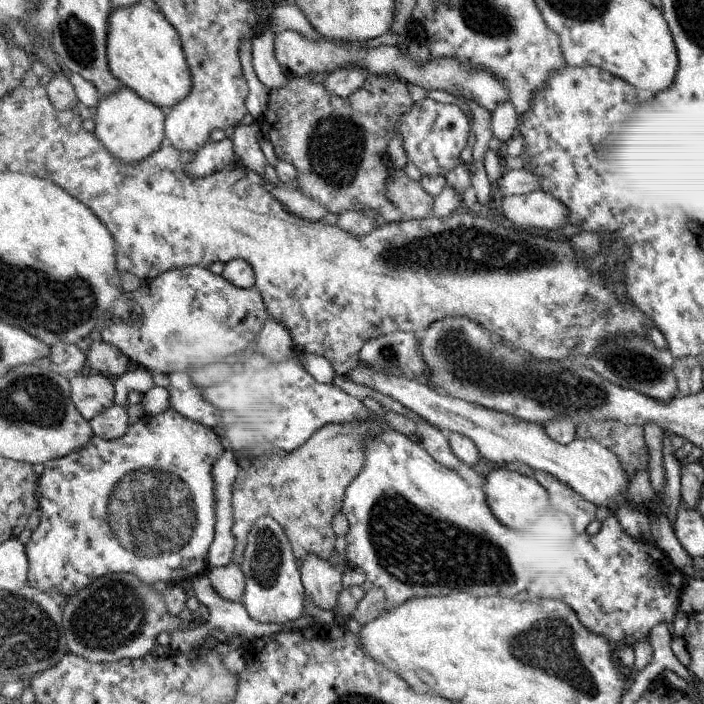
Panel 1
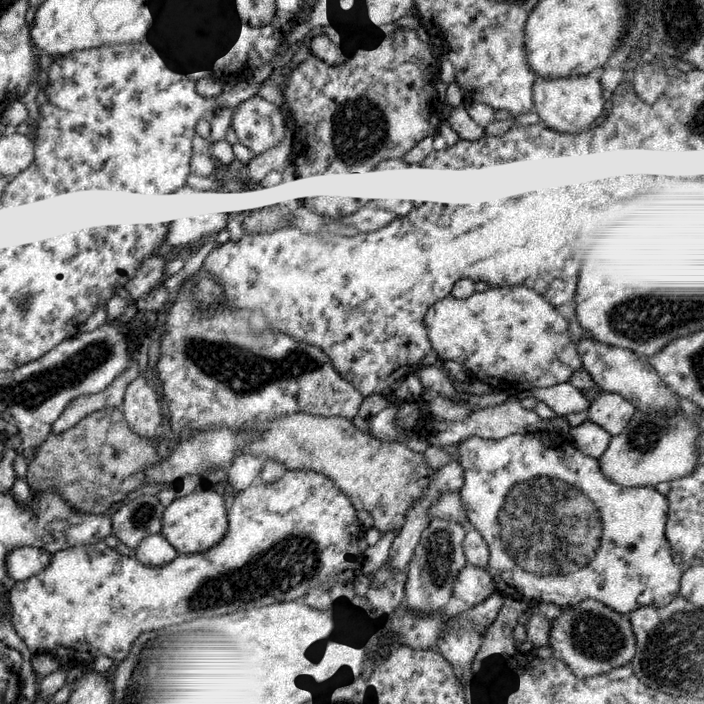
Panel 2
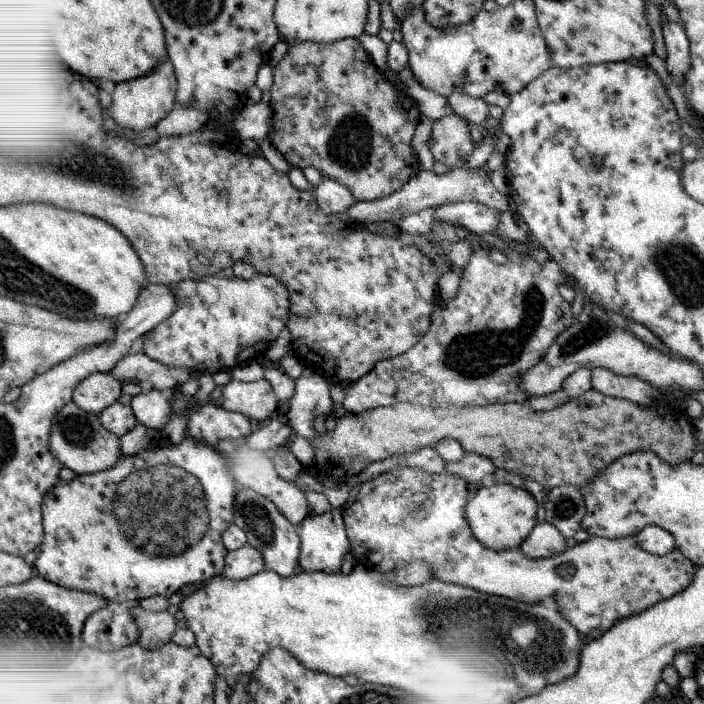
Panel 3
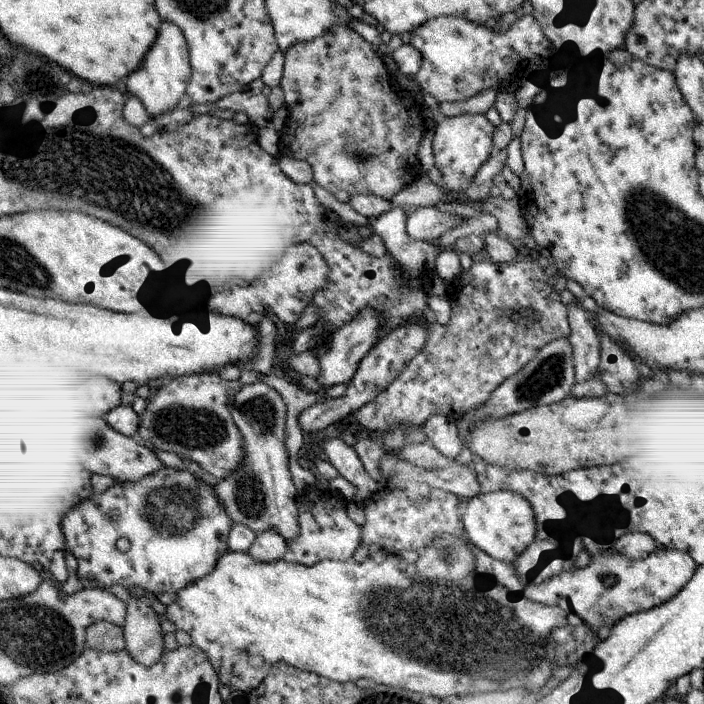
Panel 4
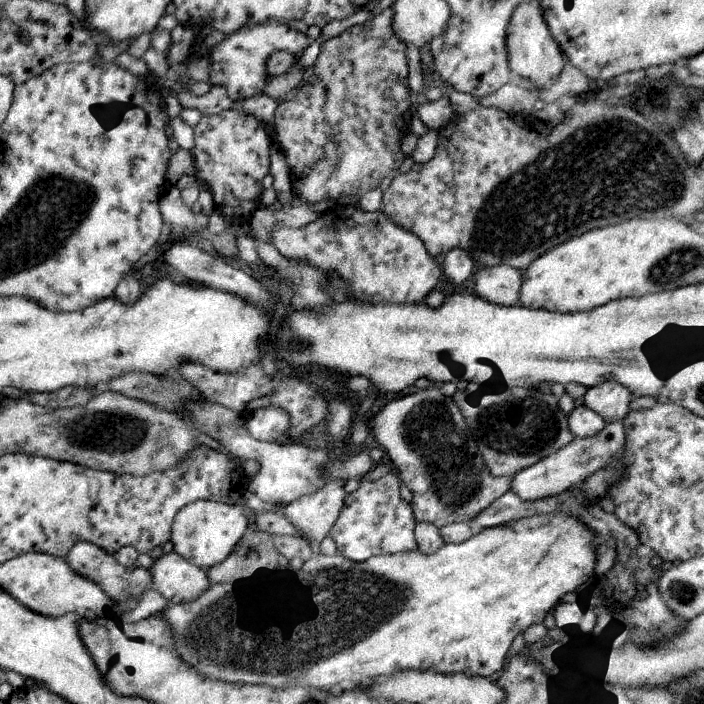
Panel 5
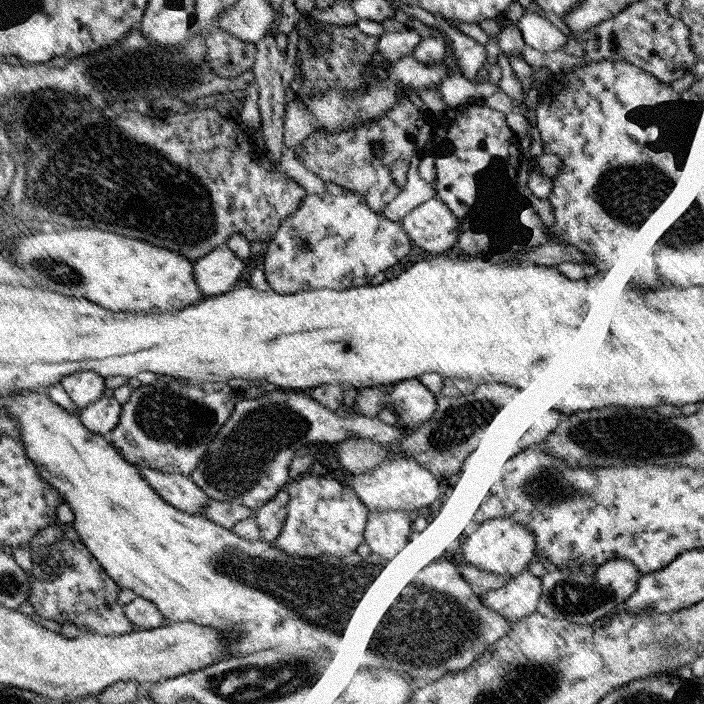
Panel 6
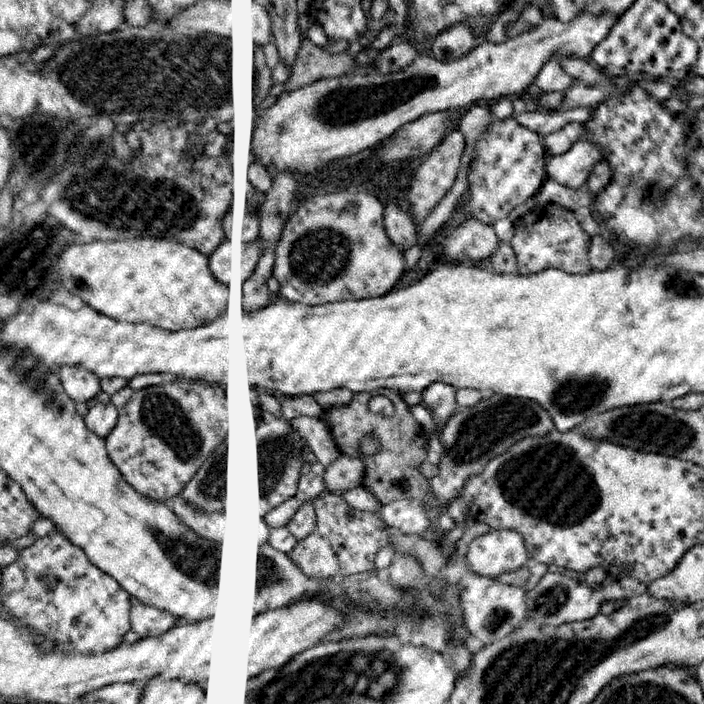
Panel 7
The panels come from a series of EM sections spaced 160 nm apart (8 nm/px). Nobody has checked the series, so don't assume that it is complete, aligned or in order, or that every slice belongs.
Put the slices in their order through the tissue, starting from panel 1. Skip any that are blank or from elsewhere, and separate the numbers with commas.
1, 2, 3, 4, 5, 6, 7

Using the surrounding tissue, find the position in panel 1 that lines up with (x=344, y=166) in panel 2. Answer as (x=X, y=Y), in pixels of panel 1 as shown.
(x=358, y=177)

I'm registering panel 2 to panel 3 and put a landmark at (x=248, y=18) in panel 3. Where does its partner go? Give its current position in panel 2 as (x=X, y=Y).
(x=453, y=2)

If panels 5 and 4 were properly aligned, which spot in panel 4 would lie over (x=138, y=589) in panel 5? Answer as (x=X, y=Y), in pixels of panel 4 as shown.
(x=565, y=589)

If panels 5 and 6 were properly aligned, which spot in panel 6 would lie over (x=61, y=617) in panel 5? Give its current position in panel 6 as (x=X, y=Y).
(x=646, y=620)

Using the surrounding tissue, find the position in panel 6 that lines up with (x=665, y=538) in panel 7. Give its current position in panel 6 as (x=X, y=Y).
(x=663, y=542)

